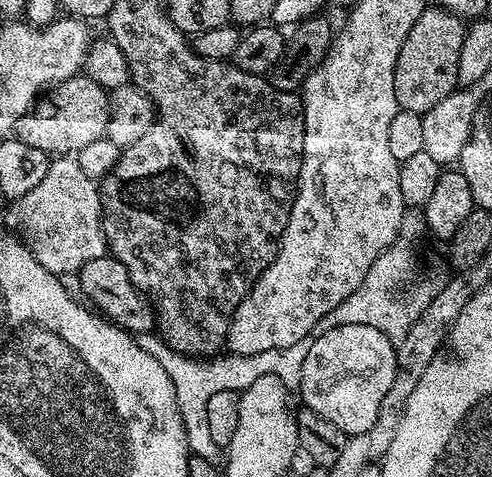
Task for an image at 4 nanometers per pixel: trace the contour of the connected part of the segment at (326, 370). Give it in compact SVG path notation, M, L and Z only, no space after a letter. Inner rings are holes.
M335 326L335 330L327 330L327 334L314 339L307 362L303 362L299 395L305 399L304 407L316 416L327 418L327 422L335 422L346 436L363 434L375 426L383 398L387 398L387 390L391 390L396 369L394 341L375 330L375 326Z

